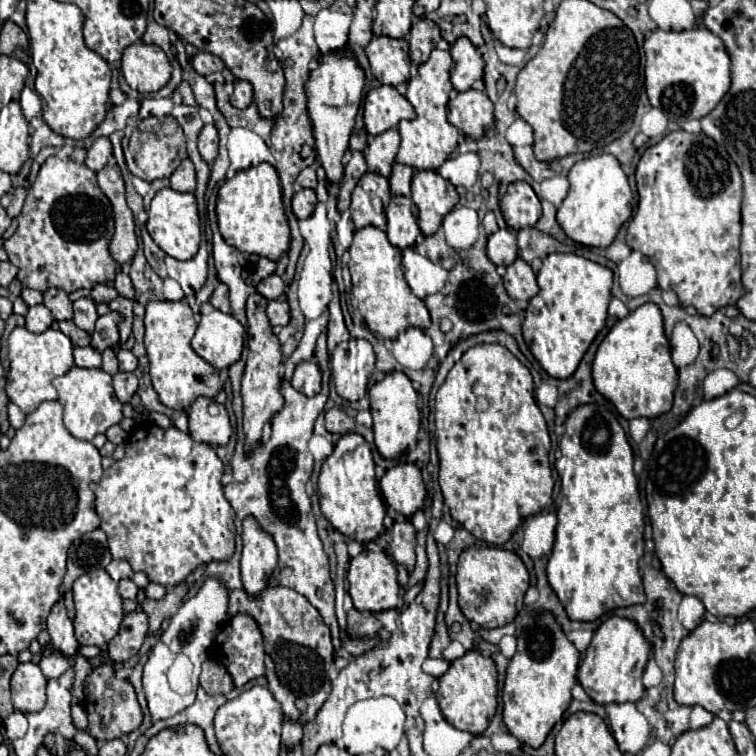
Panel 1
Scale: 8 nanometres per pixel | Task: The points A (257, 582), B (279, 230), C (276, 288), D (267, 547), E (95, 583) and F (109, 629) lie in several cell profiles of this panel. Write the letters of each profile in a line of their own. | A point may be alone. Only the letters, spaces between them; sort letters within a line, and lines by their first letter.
A D
B
C
E F

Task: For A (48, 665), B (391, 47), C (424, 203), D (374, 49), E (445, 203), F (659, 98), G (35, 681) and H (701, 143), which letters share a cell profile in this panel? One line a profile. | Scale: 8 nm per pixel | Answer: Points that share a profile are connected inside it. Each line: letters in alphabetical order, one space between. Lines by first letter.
A
B D
C E
F
G
H

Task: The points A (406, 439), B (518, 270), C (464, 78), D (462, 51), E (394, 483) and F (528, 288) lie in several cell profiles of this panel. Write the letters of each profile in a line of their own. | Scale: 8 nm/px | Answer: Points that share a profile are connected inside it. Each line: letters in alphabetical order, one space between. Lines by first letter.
A
B F
C D
E

